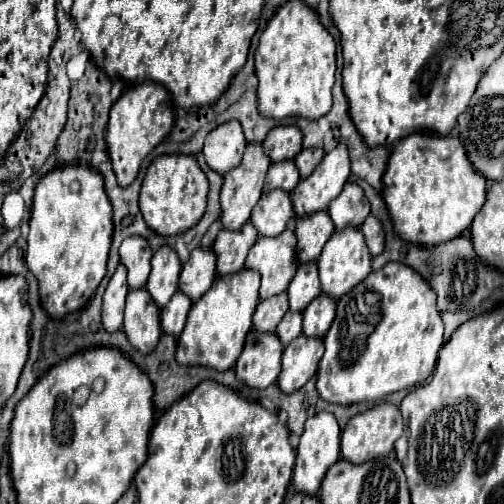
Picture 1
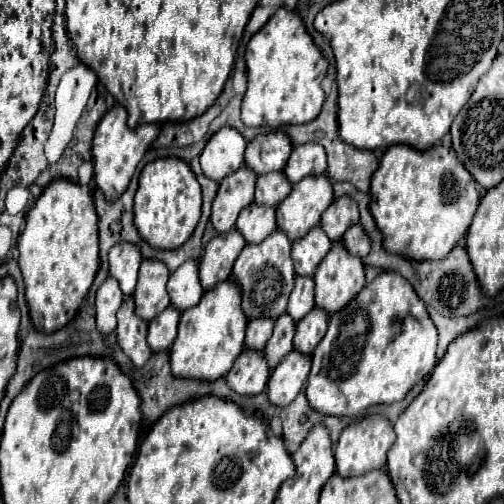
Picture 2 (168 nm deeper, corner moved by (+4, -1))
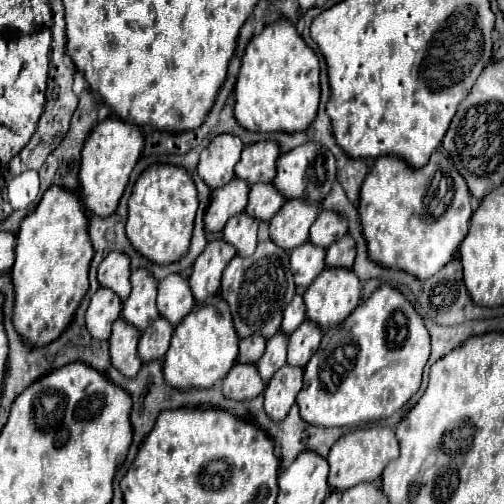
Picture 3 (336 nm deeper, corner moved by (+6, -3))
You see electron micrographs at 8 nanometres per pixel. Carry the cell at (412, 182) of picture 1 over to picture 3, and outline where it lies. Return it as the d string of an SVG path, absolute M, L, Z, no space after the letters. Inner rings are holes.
M437 150L423 168L413 168L397 156L377 158L361 186L359 214L373 262L427 280L455 256L467 236L473 210L467 182Z

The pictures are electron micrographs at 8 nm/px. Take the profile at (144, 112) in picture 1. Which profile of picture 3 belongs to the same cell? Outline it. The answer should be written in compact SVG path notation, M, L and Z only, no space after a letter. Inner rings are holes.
M109 116L101 124L95 126L91 136L87 138L83 146L83 158L81 158L81 170L79 170L79 182L81 182L81 192L83 192L83 202L85 206L101 216L107 218L117 210L119 198L129 182L129 174L133 172L141 150L143 150L143 134L139 126L129 126L121 122L119 118Z

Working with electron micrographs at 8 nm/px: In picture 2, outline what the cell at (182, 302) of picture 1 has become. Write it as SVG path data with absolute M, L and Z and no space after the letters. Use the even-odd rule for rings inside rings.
M165 308L155 320L149 322L149 334L147 334L147 344L153 352L169 350L175 336L177 336L177 324L179 324L179 312L175 308Z

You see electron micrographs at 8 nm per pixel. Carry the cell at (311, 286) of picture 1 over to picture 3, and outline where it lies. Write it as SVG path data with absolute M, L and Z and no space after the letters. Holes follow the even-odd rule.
M297 292L293 296L293 302L285 308L285 314L283 314L283 324L281 324L281 330L285 334L291 334L301 322L305 320L305 304L303 304L303 294Z

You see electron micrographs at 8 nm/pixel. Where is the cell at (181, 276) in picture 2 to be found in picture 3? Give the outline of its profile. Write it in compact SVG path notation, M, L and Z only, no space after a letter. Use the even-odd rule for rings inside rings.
M171 274L159 282L157 308L163 318L167 318L173 326L177 326L185 314L193 308L195 298L189 290L189 278L181 274Z

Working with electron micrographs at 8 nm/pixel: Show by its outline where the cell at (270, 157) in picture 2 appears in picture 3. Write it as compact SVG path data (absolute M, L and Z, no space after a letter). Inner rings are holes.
M273 140L255 142L243 148L241 160L235 166L235 176L247 184L273 182L275 164L279 158L279 146Z

